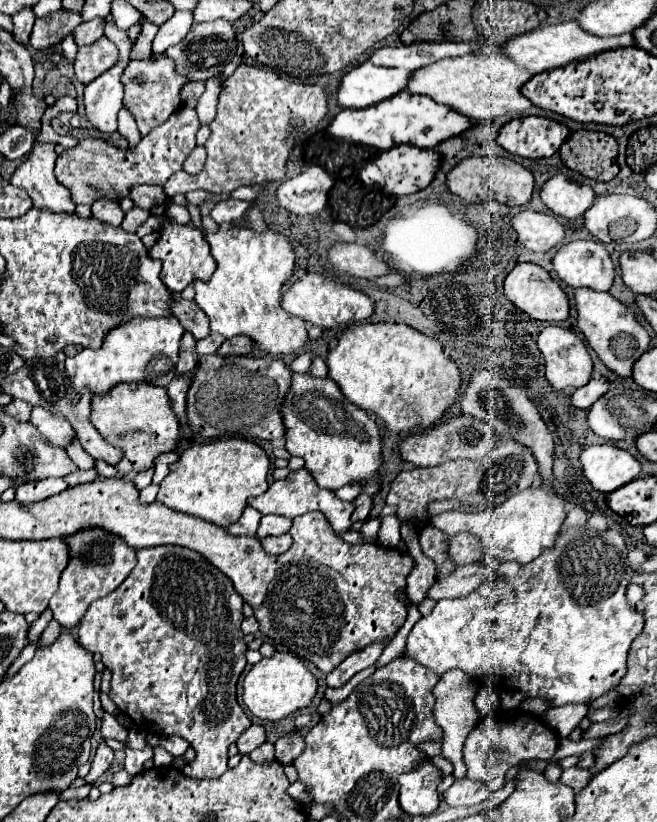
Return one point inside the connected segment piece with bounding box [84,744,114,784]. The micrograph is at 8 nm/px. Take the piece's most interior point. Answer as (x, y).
(104, 756)

